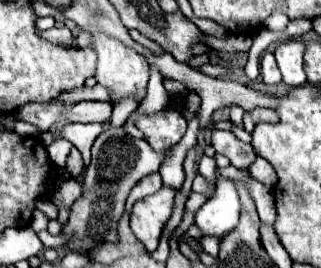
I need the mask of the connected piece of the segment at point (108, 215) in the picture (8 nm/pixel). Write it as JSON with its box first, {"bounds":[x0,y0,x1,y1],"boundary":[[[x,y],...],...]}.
{"bounds":[62,128,166,252],"boundary":[[[124,128],[104,130],[92,146],[92,162],[84,172],[82,196],[72,204],[68,222],[62,226],[62,234],[68,238],[64,248],[70,252],[90,252],[102,242],[118,242],[118,220],[124,212],[124,202],[136,182],[150,172],[156,172],[166,152],[154,152],[146,140],[132,138]]]}

